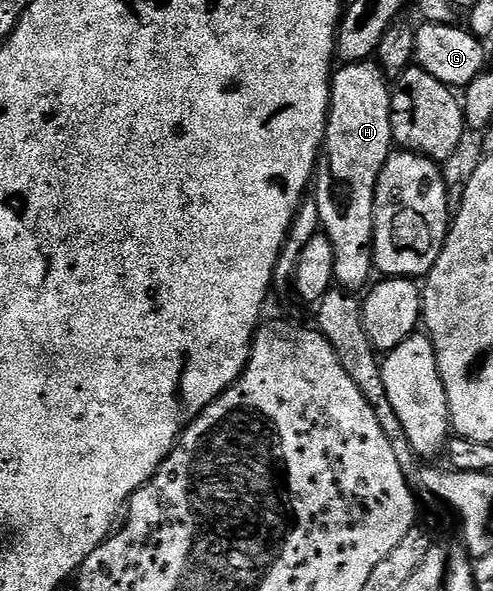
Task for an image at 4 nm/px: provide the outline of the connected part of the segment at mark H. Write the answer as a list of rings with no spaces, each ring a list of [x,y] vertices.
[[[372,59],[341,64],[332,75],[328,126],[324,132],[322,156],[319,158],[318,168],[314,174],[314,193],[316,189],[314,200],[318,207],[322,232],[334,247],[335,284],[341,290],[357,291],[356,289],[360,288],[363,290],[369,284],[368,276],[374,273],[372,232],[374,231],[376,184],[386,159],[393,151],[392,91],[383,69]]]

